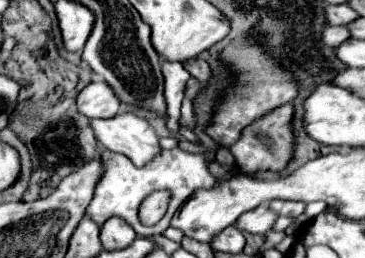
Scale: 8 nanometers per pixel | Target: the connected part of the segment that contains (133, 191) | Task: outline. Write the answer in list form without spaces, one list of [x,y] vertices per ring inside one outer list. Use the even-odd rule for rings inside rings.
[[[176,147],[172,151],[162,151],[146,167],[136,167],[134,163],[130,163],[128,157],[124,157],[120,153],[112,153],[112,151],[106,149],[106,151],[102,151],[104,173],[102,173],[102,179],[100,179],[96,191],[94,191],[94,199],[90,201],[86,213],[90,215],[90,219],[94,219],[94,223],[98,223],[98,227],[102,227],[102,223],[106,223],[106,219],[110,219],[110,217],[120,217],[128,225],[132,225],[138,235],[162,235],[168,229],[170,219],[176,213],[176,209],[196,189],[210,189],[210,187],[216,185],[214,175],[208,171],[208,165],[210,165],[212,159],[214,159],[214,151],[190,153],[190,151],[184,151],[184,149]],[[160,189],[168,189],[172,193],[170,207],[168,207],[166,215],[156,225],[146,227],[138,219],[138,207],[140,207],[140,203],[146,195],[150,195],[152,191],[160,191]]]

